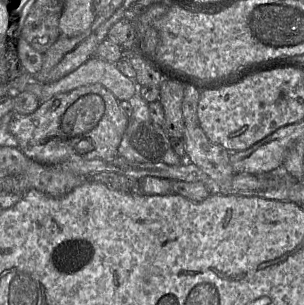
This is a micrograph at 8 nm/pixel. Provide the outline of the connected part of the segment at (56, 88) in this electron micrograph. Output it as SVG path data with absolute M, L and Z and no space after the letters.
M93 58L78 71L53 84L30 81L23 91L33 93L41 103L56 95L72 92L84 86L99 84L108 89L118 101L129 101L138 93L138 85L126 77L114 63Z

